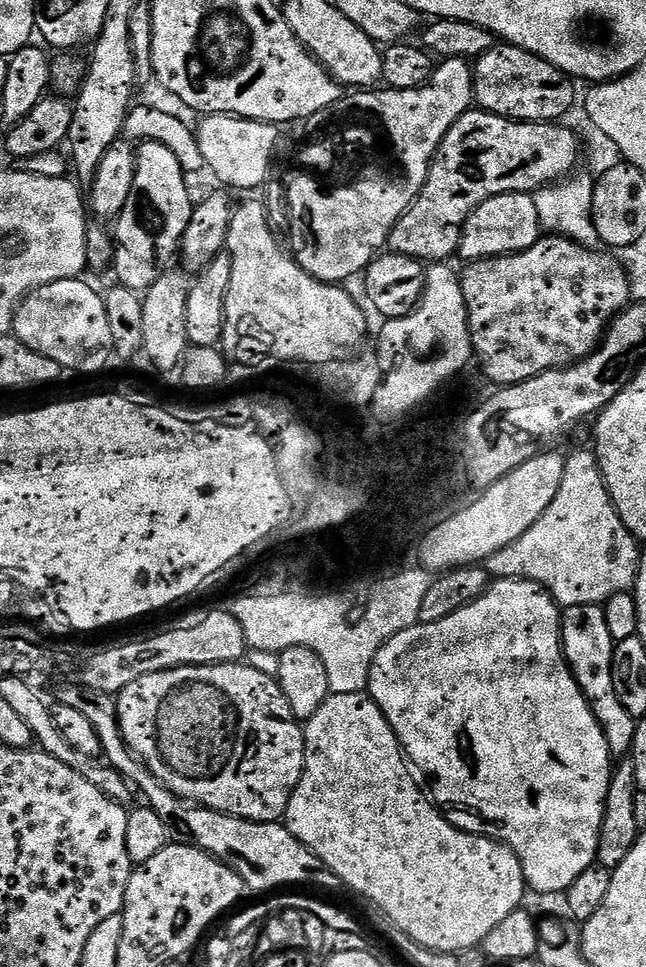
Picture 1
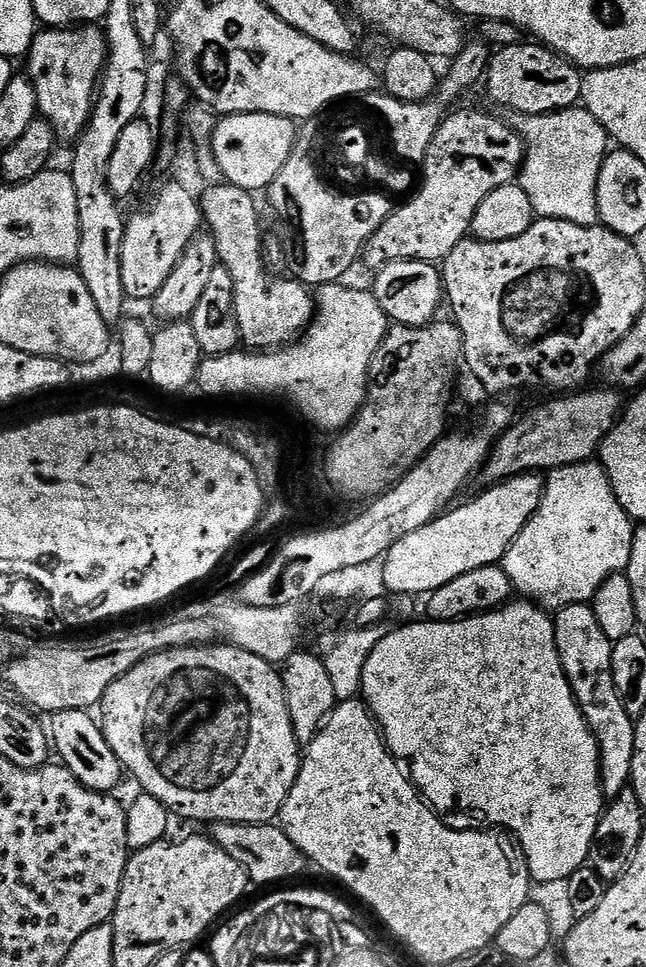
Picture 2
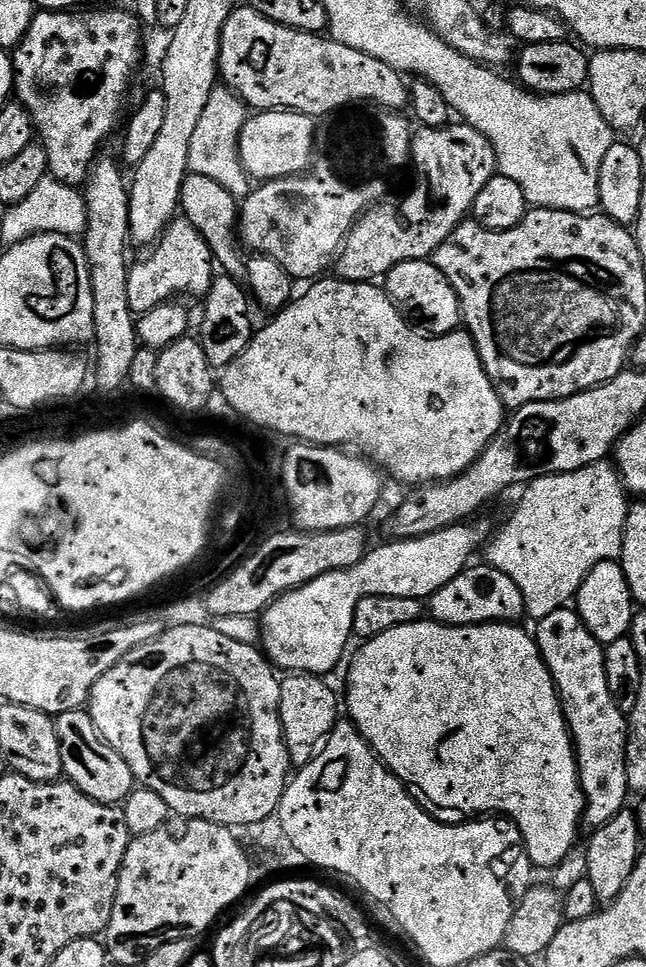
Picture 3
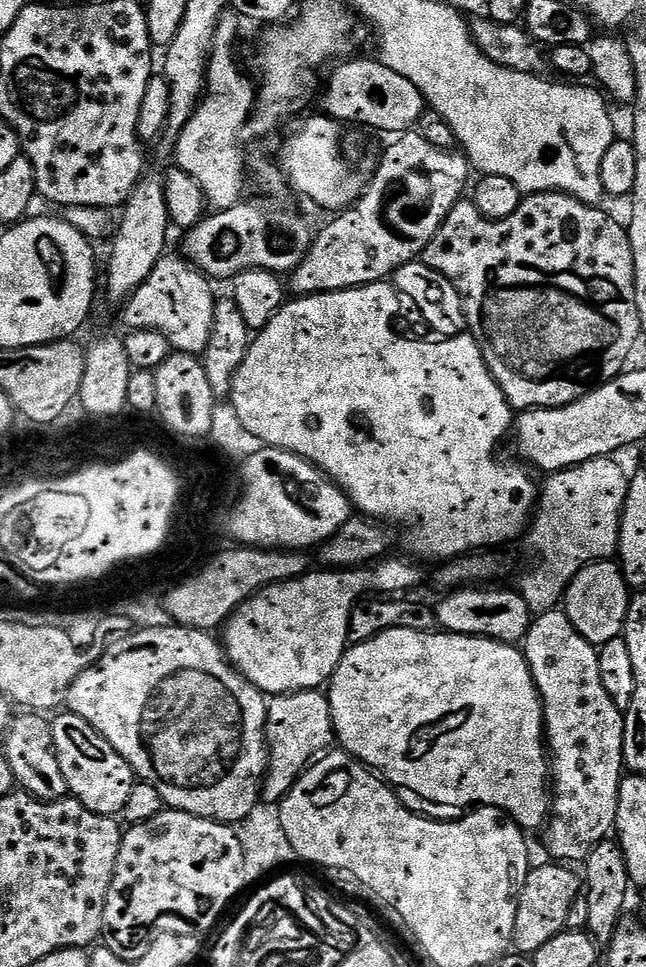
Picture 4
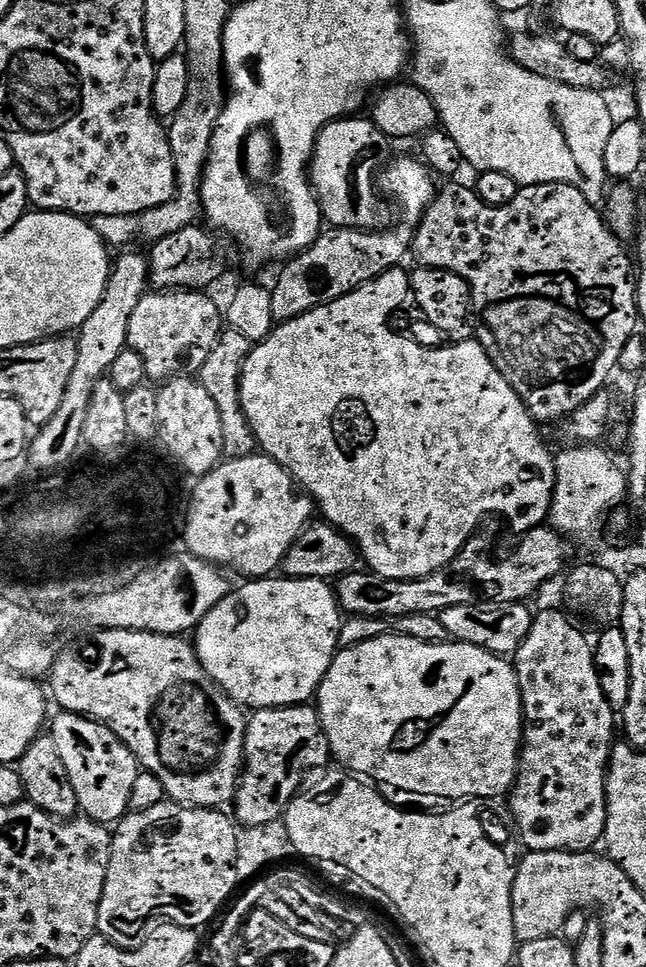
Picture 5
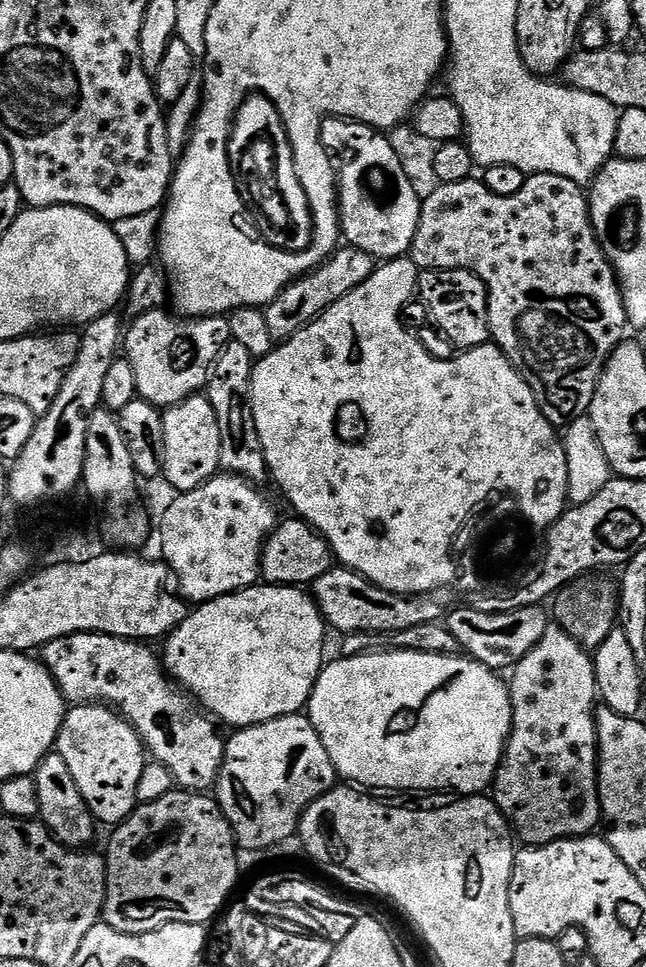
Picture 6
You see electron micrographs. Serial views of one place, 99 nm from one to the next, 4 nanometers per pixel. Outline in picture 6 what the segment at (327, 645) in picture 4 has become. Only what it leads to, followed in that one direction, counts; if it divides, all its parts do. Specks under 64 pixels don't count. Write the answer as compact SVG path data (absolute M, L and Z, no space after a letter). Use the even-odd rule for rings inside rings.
M260 582L241 592L231 592L193 607L186 619L163 641L162 667L217 721L225 720L236 730L249 728L305 711L316 679L326 663L324 632L326 625L320 607L303 587Z

